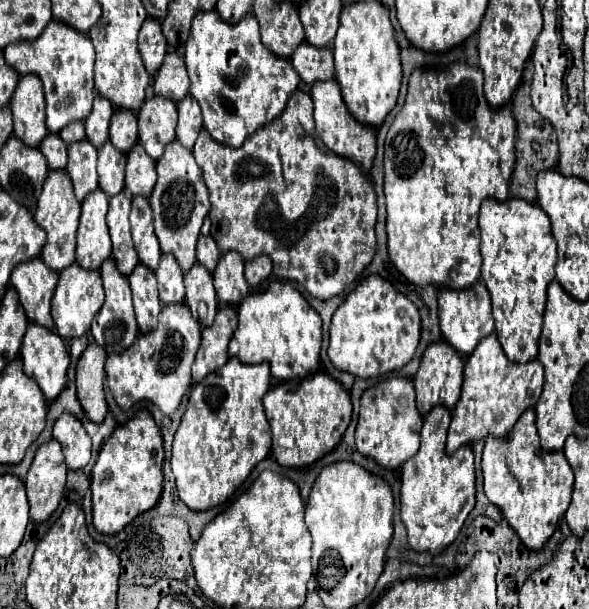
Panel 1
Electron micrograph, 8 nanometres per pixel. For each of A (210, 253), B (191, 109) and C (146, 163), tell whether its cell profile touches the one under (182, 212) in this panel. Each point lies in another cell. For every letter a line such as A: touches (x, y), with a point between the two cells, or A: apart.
A: touches (196, 247)
B: touches (182, 144)
C: touches (156, 179)

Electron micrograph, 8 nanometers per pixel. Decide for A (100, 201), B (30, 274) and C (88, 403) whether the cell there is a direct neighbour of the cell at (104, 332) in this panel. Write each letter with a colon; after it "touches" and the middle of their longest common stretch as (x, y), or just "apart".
A: touches (103, 261)
B: apart
C: touches (99, 345)

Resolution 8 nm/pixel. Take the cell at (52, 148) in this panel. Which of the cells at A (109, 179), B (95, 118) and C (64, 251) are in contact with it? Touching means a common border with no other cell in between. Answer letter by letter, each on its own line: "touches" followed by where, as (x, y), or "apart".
A: apart
B: apart
C: touches (57, 169)

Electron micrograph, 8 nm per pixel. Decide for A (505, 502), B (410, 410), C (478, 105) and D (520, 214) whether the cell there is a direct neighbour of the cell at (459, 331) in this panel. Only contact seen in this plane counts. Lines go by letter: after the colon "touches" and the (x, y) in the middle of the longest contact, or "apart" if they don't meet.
A: apart
B: apart
C: touches (459, 288)
D: touches (490, 303)

